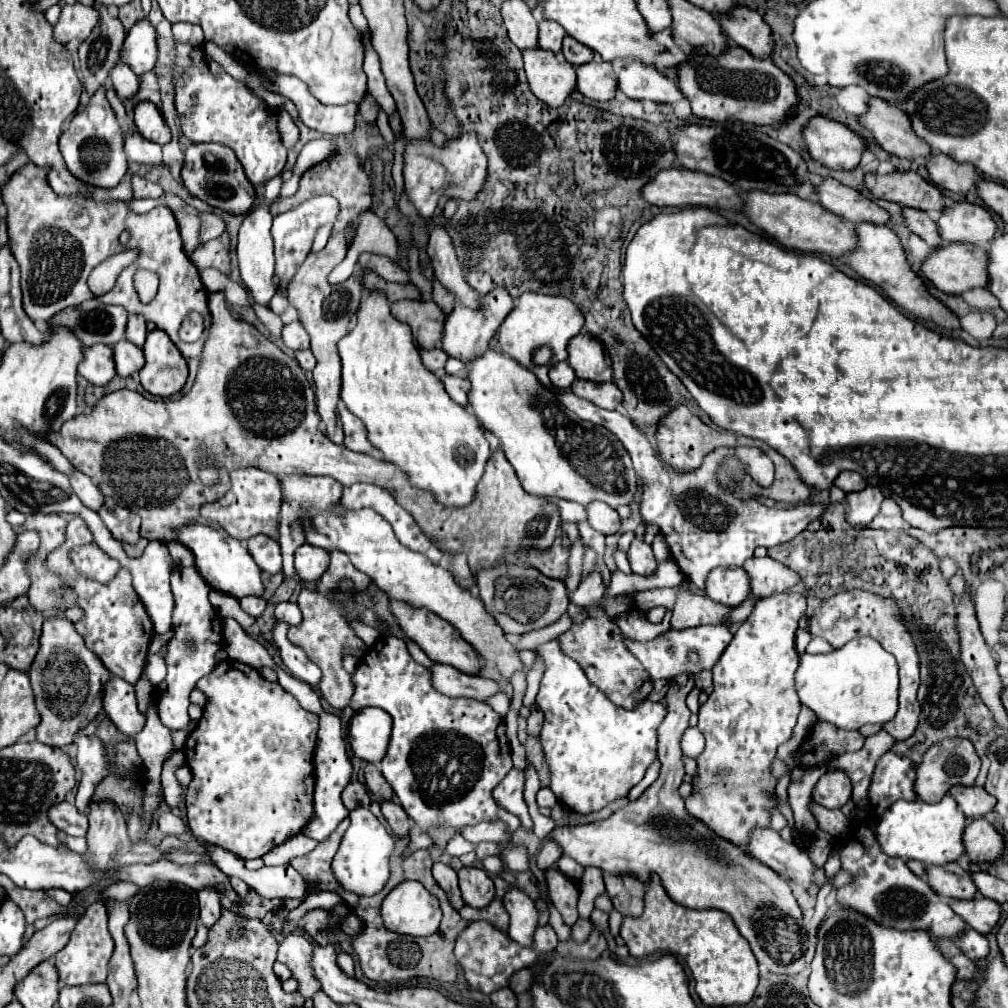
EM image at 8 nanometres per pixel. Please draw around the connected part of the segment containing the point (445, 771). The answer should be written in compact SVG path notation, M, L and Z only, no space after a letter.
M396 636L380 638L366 650L352 674L352 682L356 688L350 702L352 710L378 706L392 716L394 730L388 754L382 760L382 774L394 788L400 806L420 830L426 830L434 838L434 846L438 850L444 852L448 840L454 838L462 826L474 826L478 822L492 822L498 818L506 824L510 834L520 828L520 820L502 810L492 798L494 786L512 770L506 724L500 714L496 714L488 704L474 702L472 698L450 698L434 690L430 684L430 670L416 664L406 650L406 642Z

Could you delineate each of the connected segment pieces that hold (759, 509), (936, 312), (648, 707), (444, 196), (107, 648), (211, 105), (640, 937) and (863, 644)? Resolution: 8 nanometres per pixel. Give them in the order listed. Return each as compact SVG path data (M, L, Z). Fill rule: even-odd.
M570 390L560 392L558 400L568 410L572 410L578 418L606 426L610 432L614 432L620 438L620 442L632 456L636 474L642 480L646 480L646 486L642 490L642 502L640 502L640 512L644 522L652 522L660 526L660 532L666 536L674 562L678 562L686 578L690 578L700 588L704 588L706 574L712 568L742 566L754 554L754 548L758 546L770 548L788 542L796 534L800 534L810 522L822 516L822 506L812 502L798 504L792 508L766 508L762 504L742 504L740 498L720 492L720 486L716 482L716 468L726 456L738 456L746 464L746 470L774 468L770 458L760 448L722 446L706 454L702 466L696 472L680 474L654 456L650 442L644 438L644 434L634 426L634 422L628 416L616 410L602 410L592 402L574 396Z
M858 224L856 234L858 234L858 248L852 254L846 254L846 260L862 278L880 286L898 306L902 306L910 314L924 318L924 320L930 320L930 322L934 322L946 330L958 330L960 328L958 316L944 302L934 298L928 292L928 288L924 286L924 280L912 270L910 262L906 260L900 238L888 226Z
M556 640L542 644L538 652L546 664L546 672L542 676L536 702L546 714L540 738L552 772L550 790L556 794L558 802L568 806L568 810L572 812L578 814L598 812L616 798L626 796L632 790L632 786L636 786L644 778L646 768L656 760L656 744L658 744L656 728L666 716L666 706L662 702L650 702L650 700L638 704L636 710L624 710L620 706L614 706L604 692L600 692L596 686L590 684L584 670L572 658L566 658L566 654L562 654Z
M398 110L390 116L390 126L394 136L404 140L404 186L408 200L416 206L420 216L430 218L440 206L440 200L474 200L482 192L488 174L488 160L480 148L476 132L464 132L454 140L446 140L446 144L438 148L430 140L406 140Z
M74 516L68 524L64 546L54 550L48 556L48 568L58 572L64 580L72 582L76 588L76 594L78 594L76 606L80 606L86 612L86 618L76 624L76 632L84 638L86 646L102 660L102 664L110 670L110 674L114 674L130 684L136 684L138 678L142 676L142 670L146 664L146 654L148 654L150 640L154 636L154 628L152 628L150 616L146 614L146 608L142 606L138 594L132 588L132 576L126 568L122 568L116 574L116 578L110 580L108 584L88 580L72 568L70 558L68 558L70 548L76 544L88 544L90 540L94 540L94 538L92 538L92 532L88 530L86 522L82 522L82 518L78 518L78 516Z
M176 44L174 86L182 132L192 144L216 142L232 148L254 186L268 182L284 170L286 148L280 142L276 120L268 112L266 104L256 98L242 82L226 74L224 68L206 56L202 48Z
M652 876L650 890L644 896L644 914L640 918L626 916L622 922L622 928L620 928L620 936L624 938L628 950L634 958L646 958L646 956L656 954L656 952L670 952L670 954L682 956L694 974L696 994L708 1006L748 1004L754 996L754 990L758 986L758 964L756 964L756 958L750 950L748 940L738 932L732 918L720 910L690 910L690 908L676 904L674 900L668 898L658 876Z
M854 638L830 654L804 654L796 672L800 702L812 708L818 720L844 730L864 724L884 724L898 710L898 664L874 638Z

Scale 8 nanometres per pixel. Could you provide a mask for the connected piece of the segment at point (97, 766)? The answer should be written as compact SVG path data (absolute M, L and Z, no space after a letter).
M76 736L74 738L78 752L76 752L76 766L82 770L82 780L78 784L76 794L76 808L80 814L86 814L88 802L106 776L106 746L98 736Z

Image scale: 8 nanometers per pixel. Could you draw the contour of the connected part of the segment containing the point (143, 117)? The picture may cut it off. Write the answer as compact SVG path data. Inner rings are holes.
M138 102L134 108L134 122L138 132L156 144L168 144L170 142L170 128L164 122L160 110L152 102Z

